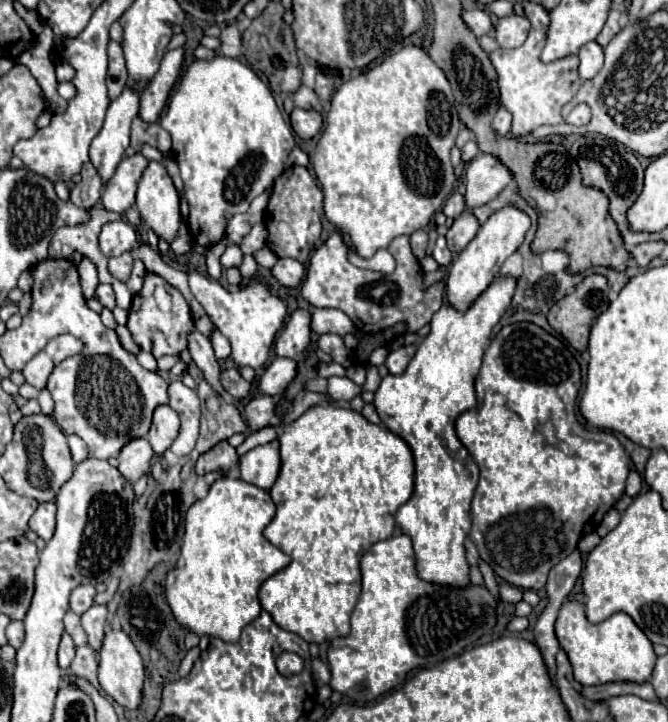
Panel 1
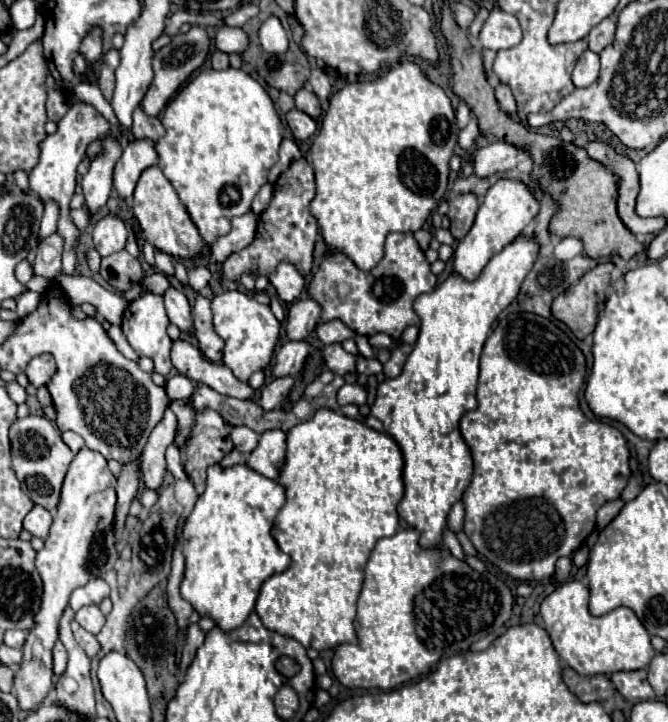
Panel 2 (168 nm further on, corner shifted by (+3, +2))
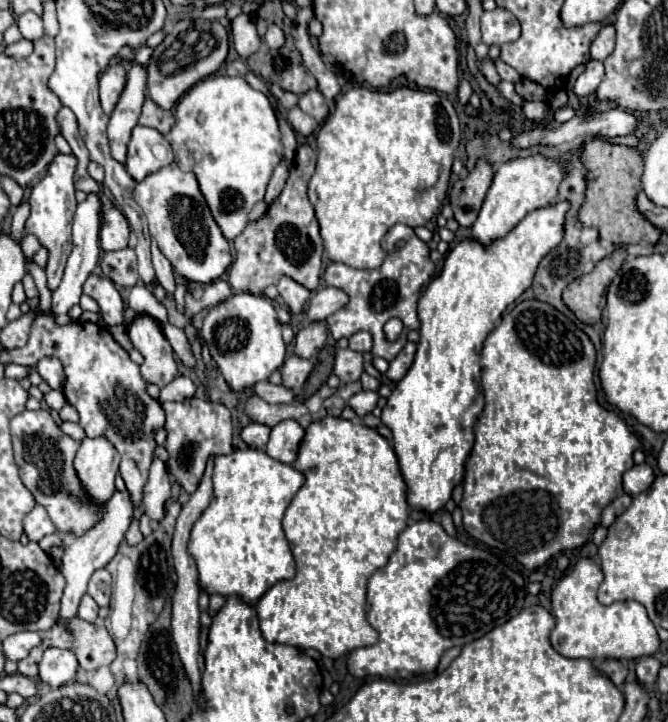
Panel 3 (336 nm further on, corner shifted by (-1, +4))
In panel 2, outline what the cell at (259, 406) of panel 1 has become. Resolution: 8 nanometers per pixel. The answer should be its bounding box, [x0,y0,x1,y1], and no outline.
[260,376,294,410]

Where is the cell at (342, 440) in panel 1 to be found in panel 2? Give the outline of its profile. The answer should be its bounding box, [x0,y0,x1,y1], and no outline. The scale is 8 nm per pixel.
[256,408,404,650]

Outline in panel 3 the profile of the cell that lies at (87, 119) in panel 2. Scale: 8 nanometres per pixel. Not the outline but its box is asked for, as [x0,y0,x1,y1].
[26,152,78,290]

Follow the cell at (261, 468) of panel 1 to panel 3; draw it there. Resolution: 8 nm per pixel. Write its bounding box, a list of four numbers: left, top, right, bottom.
[266,420,304,464]

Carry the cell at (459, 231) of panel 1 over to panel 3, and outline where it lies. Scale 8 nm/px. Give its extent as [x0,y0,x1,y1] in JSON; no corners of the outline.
[450,160,492,228]

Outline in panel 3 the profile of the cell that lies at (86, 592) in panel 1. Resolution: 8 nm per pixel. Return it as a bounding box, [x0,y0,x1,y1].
[88,570,112,606]

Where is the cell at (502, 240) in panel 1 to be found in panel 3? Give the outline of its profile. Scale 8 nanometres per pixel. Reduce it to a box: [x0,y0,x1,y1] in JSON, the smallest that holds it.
[472,154,562,246]

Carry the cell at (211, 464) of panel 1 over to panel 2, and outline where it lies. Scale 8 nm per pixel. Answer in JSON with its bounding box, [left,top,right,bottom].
[184,408,232,494]

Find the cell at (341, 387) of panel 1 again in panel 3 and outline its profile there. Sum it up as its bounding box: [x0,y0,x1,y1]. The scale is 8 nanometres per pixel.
[348,390,378,416]

